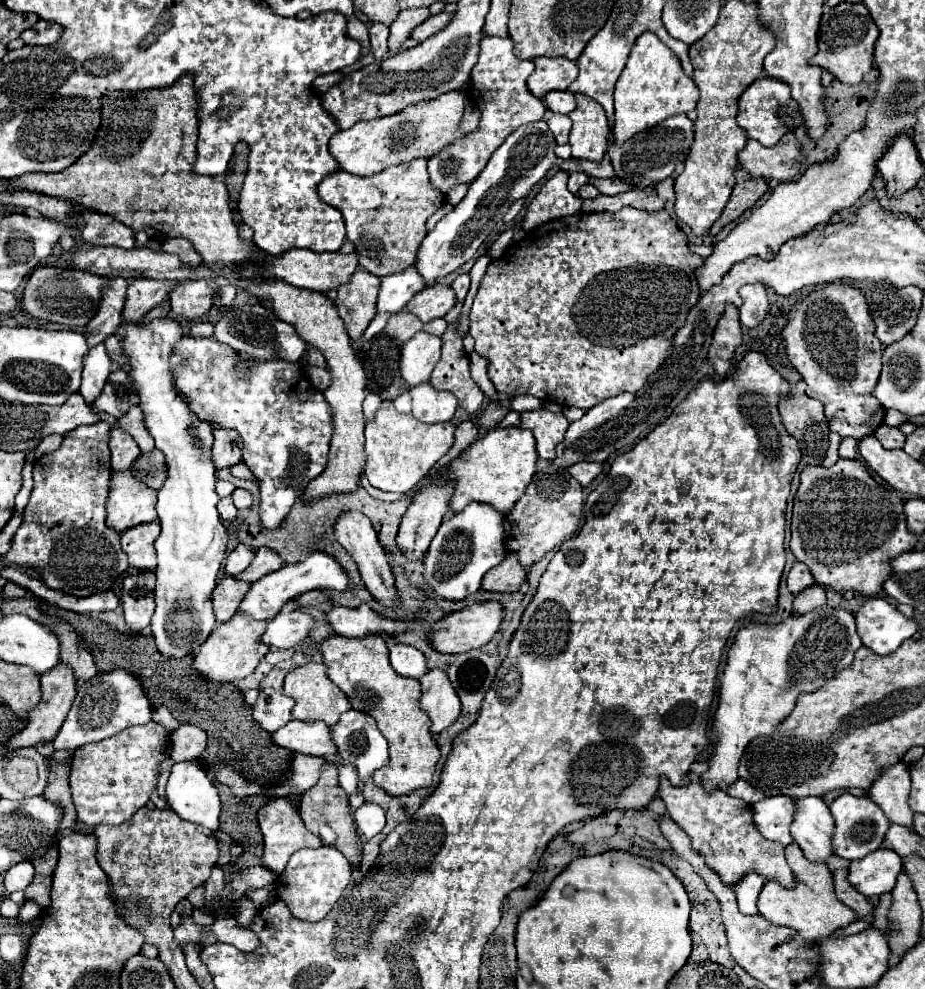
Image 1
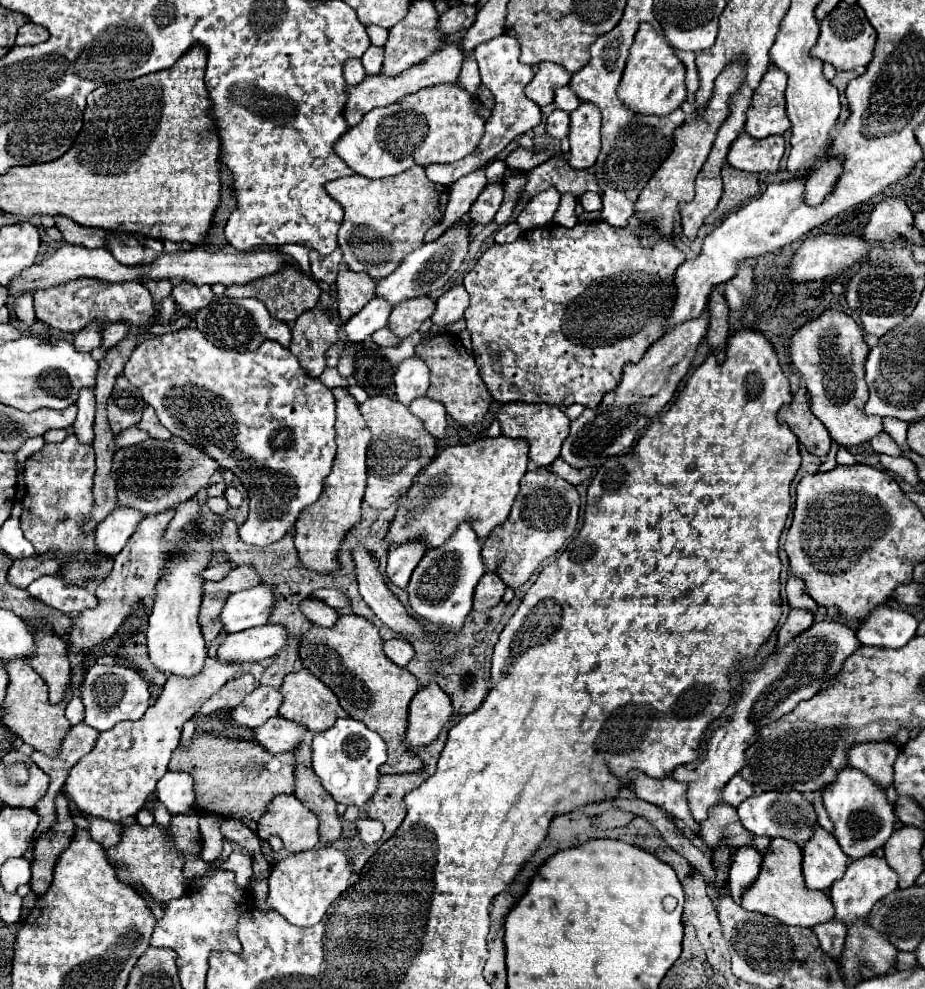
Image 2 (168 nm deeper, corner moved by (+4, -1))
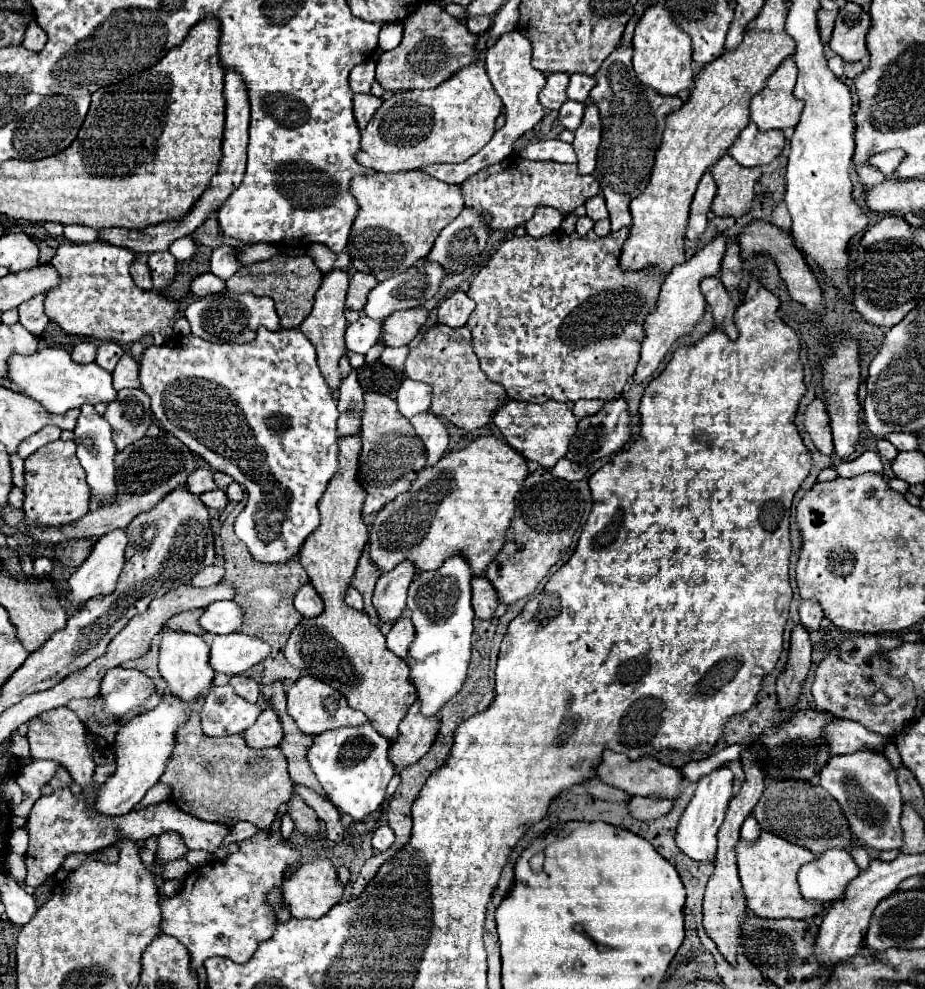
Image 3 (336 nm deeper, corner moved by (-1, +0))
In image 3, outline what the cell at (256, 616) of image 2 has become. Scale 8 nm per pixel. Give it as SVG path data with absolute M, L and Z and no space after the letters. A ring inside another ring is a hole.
M235 600L215 602L205 608L205 614L199 618L203 630L211 634L231 634L239 630L245 620L245 610Z

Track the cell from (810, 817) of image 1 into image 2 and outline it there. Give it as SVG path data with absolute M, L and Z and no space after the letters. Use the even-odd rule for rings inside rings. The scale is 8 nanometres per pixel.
M820 825L814 827L814 835L802 845L802 851L804 851L802 873L804 873L804 885L808 889L828 891L828 887L834 881L844 877L852 861L840 849L836 837L824 831Z

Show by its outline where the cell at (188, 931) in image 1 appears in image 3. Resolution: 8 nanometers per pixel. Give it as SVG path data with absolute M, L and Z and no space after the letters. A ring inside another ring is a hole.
M259 830L253 838L243 840L239 850L223 860L225 864L217 862L193 870L179 894L159 894L163 934L177 938L185 948L189 948L193 972L197 972L211 956L227 956L239 964L245 964L257 950L259 942L273 934L277 922L265 906L269 890L273 886L281 886L285 868L297 864L299 858L301 854L291 850L279 832L271 834L271 830Z

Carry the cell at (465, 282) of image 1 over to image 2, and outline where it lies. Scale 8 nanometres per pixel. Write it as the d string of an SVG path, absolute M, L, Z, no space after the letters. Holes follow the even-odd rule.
M456 285L452 287L450 291L446 291L438 303L436 303L436 311L432 315L432 323L446 329L448 325L456 323L462 319L466 307L470 303L470 297L466 293L466 289L462 285Z

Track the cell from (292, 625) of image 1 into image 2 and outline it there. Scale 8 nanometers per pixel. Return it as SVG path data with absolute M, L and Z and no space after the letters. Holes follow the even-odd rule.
M260 625L240 633L228 633L218 647L222 663L252 663L274 657L286 645L286 633L280 625Z

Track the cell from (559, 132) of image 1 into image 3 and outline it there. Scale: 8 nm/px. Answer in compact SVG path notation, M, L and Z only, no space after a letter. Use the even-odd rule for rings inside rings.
M567 100L567 102L561 106L561 110L559 110L559 122L561 122L567 130L575 130L575 128L581 124L583 108L585 108L585 104Z

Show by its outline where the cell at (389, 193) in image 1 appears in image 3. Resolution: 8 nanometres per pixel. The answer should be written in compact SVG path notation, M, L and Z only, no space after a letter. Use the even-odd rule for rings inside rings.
M423 170L355 176L349 192L357 200L359 212L351 226L347 254L359 272L373 274L379 282L423 260L439 232L463 210L461 188L431 178Z

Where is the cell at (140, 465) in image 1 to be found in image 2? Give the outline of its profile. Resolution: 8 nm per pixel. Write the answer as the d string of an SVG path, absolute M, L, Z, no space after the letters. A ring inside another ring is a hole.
M170 437L166 441L146 439L140 445L122 447L114 453L112 459L112 477L116 481L118 507L132 507L144 515L156 515L188 501L202 487L210 485L214 471L220 471L220 465L216 465L216 461L212 461L202 449L196 449L178 437Z

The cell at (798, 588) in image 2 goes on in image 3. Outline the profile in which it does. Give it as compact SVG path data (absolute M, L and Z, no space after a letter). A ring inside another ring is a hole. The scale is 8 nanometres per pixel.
M803 600L799 606L799 616L801 616L801 624L805 624L807 630L817 630L823 620L821 606L815 600Z

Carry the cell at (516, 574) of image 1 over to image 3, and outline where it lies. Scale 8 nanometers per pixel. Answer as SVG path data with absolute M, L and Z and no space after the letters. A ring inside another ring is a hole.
M475 576L471 580L471 586L473 586L475 618L479 618L479 620L493 618L493 614L497 610L497 604L499 604L493 584L489 584L489 580L485 576Z

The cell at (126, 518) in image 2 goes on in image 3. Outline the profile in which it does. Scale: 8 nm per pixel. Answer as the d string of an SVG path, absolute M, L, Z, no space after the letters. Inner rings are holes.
M117 528L113 532L107 532L105 536L101 536L97 540L97 544L93 546L91 556L69 578L67 598L73 602L73 606L81 606L89 598L95 598L99 594L103 596L103 594L109 594L109 592L115 590L117 578L119 578L119 574L123 570L123 564L125 564L125 548L127 548L127 542L129 542L127 540L127 534L121 528Z

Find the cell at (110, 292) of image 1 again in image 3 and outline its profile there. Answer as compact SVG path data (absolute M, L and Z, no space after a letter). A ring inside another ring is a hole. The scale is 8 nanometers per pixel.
M79 342L79 344L73 348L73 352L71 352L73 360L79 362L79 364L89 364L89 362L93 362L93 360L95 360L95 354L97 354L97 346L95 346L93 342Z

